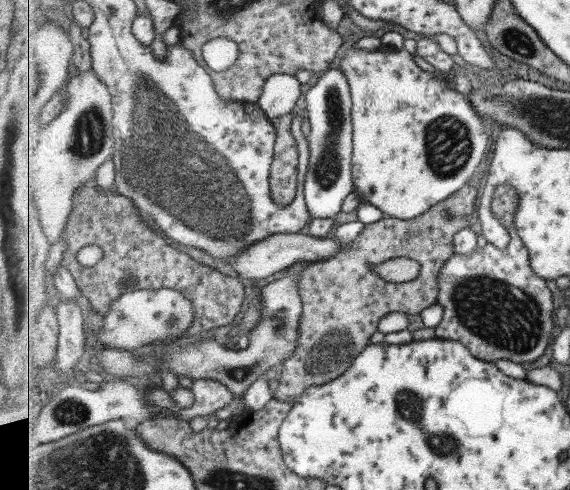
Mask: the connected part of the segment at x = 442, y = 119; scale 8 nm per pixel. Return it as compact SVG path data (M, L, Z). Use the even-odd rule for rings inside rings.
M352 46L344 55L344 59L340 61L338 69L344 72L349 79L353 95L353 178L356 187L355 193L360 201L370 202L379 207L388 218L411 220L425 214L431 207L444 202L445 199L452 197L468 185L468 181L476 175L478 167L483 165L482 161L490 149L490 135L486 135L487 127L484 127L482 115L478 113L478 110L473 107L466 96L454 91L449 86L450 83L442 77L441 73L437 71L428 73L428 71L420 69L416 65L416 61L412 59L412 54L404 48L397 50L383 46L372 52L354 50Z

